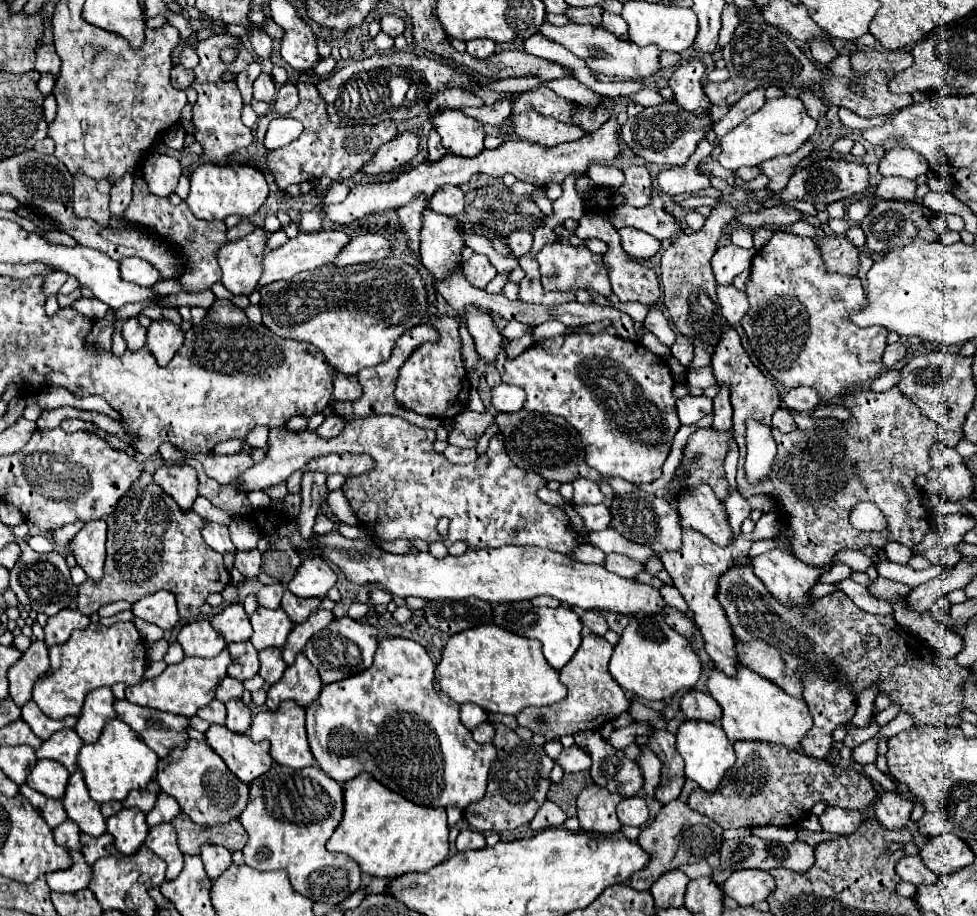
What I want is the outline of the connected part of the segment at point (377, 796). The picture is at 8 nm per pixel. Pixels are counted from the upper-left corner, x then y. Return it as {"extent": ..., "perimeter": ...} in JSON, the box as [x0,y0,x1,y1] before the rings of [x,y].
{"extent":[326,776,448,878],"perimeter":[[[368,776],[344,786],[344,818],[326,848],[350,856],[362,872],[376,878],[394,878],[406,872],[428,872],[448,856],[448,824],[442,808],[426,808],[388,792]]]}

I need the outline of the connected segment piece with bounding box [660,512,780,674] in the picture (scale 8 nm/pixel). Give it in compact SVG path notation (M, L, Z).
M766 512L762 514L762 518L756 522L756 528L752 534L742 534L734 540L732 546L728 548L720 548L716 544L712 544L712 540L708 540L706 536L702 536L700 532L692 532L692 530L684 530L684 544L680 548L680 552L666 552L660 554L666 572L670 574L674 586L678 588L678 592L682 594L682 598L686 600L688 608L694 612L694 622L698 632L702 634L704 640L704 650L708 652L708 656L712 658L712 662L724 670L724 674L734 674L734 666L736 666L736 640L732 640L732 628L728 628L728 618L724 616L724 610L720 608L720 604L716 604L716 580L720 578L720 572L728 570L736 558L740 556L748 556L750 546L754 540L764 540L764 538L774 538L778 536L778 516L774 512Z

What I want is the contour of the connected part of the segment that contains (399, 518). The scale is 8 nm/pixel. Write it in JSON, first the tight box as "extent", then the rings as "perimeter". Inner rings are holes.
{"extent":[234,414,578,556],"perimeter":[[[372,414],[350,420],[332,440],[326,440],[312,430],[290,432],[286,426],[272,428],[266,458],[238,476],[234,484],[240,492],[266,490],[286,482],[292,472],[302,470],[310,456],[330,452],[370,454],[374,458],[374,468],[356,476],[354,486],[342,486],[342,492],[360,524],[376,540],[392,542],[398,538],[420,538],[428,544],[442,540],[446,546],[466,540],[474,550],[500,548],[504,544],[540,546],[572,556],[572,550],[578,548],[578,534],[572,530],[566,512],[558,506],[574,506],[574,502],[564,500],[560,492],[544,488],[548,482],[540,474],[518,468],[506,454],[504,436],[500,432],[490,440],[490,448],[476,462],[466,466],[450,464],[444,454],[434,452],[434,442],[434,430],[418,428],[388,414]],[[440,518],[450,520],[446,538],[442,538],[436,530]]]}

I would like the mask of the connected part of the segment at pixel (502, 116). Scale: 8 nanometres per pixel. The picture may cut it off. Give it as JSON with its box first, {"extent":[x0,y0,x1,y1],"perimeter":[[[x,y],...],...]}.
{"extent":[462,92,514,124],"perimeter":[[[514,92],[512,94],[506,94],[504,98],[500,98],[496,104],[492,106],[482,106],[482,108],[464,108],[462,112],[472,116],[472,118],[480,118],[480,122],[486,122],[486,124],[502,124],[510,112],[512,112],[512,100],[514,100]]]}

